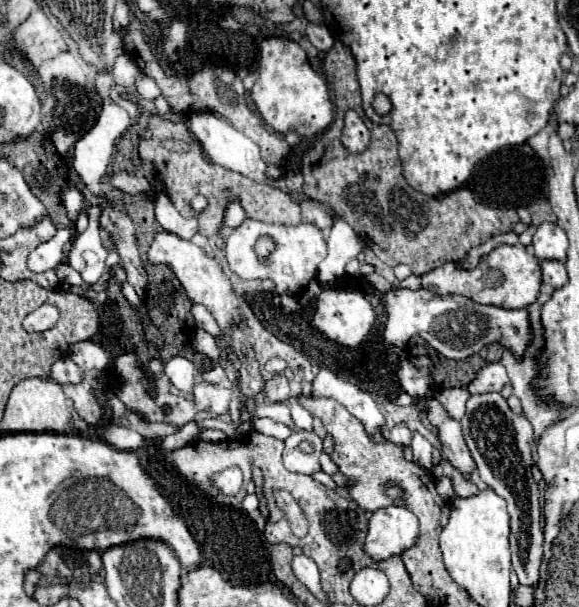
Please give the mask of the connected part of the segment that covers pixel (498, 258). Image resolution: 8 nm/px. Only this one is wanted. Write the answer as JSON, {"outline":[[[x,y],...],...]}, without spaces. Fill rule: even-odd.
{"outline":[[[499,245],[489,255],[481,257],[479,265],[465,269],[461,263],[445,263],[423,277],[423,287],[437,295],[465,295],[481,305],[497,305],[503,309],[523,309],[535,303],[541,289],[539,259],[523,245]]]}

